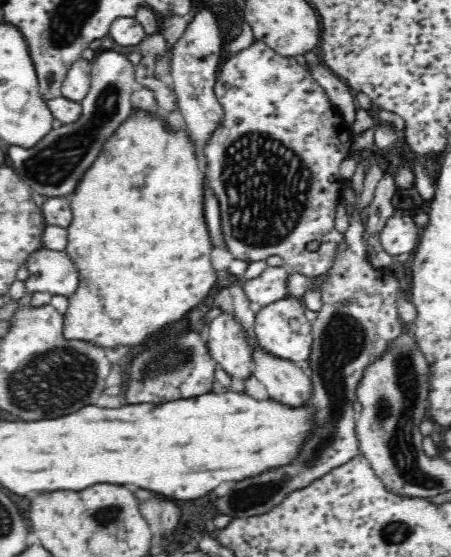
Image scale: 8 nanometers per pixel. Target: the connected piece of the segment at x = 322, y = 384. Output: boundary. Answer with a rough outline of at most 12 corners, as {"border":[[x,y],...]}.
{"border":[[359,214],[312,322],[317,429],[283,469],[235,483],[215,509],[267,513],[357,455],[357,383],[407,328],[399,279],[368,261]]}

